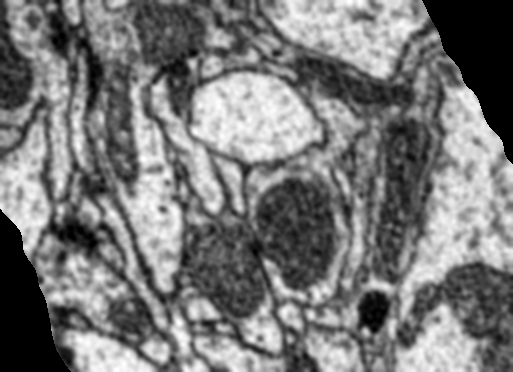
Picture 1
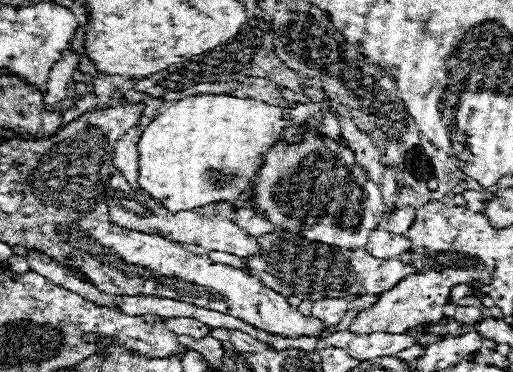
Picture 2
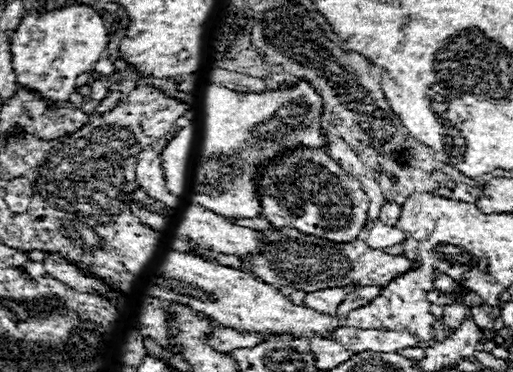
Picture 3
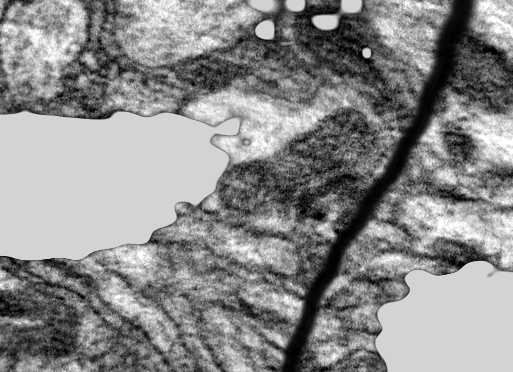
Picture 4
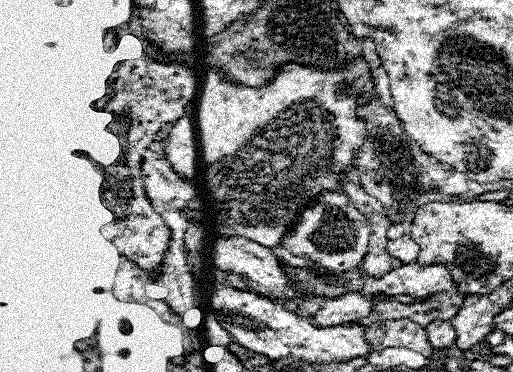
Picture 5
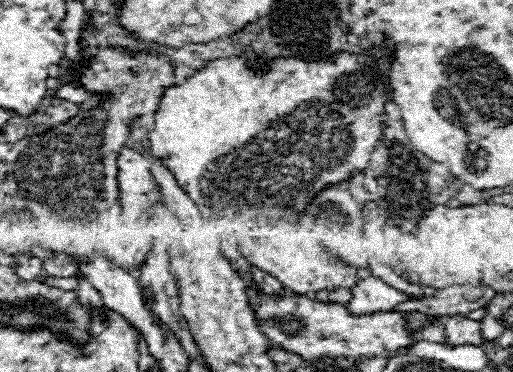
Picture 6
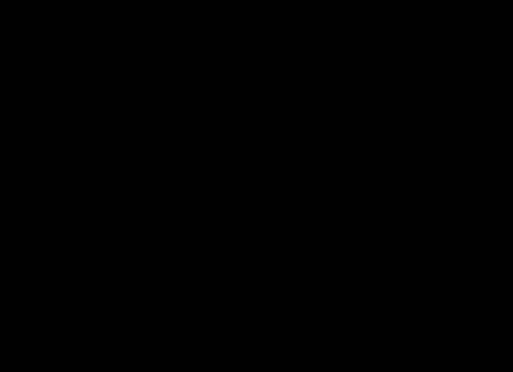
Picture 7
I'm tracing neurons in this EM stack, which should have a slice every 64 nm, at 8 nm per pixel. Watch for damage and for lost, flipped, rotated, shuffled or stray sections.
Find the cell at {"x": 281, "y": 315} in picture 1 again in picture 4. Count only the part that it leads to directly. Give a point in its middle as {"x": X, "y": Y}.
{"x": 375, "y": 230}

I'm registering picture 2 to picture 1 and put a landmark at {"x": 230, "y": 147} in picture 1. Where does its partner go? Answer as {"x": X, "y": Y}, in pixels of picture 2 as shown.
{"x": 207, "y": 188}

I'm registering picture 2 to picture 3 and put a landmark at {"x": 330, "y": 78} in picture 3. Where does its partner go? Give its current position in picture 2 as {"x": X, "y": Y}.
{"x": 350, "y": 80}

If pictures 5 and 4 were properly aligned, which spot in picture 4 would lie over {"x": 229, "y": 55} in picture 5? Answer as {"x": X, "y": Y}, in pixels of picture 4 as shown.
{"x": 263, "y": 56}

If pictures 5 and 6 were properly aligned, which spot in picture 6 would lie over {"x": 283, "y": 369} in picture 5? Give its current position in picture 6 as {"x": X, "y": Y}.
{"x": 317, "y": 366}

